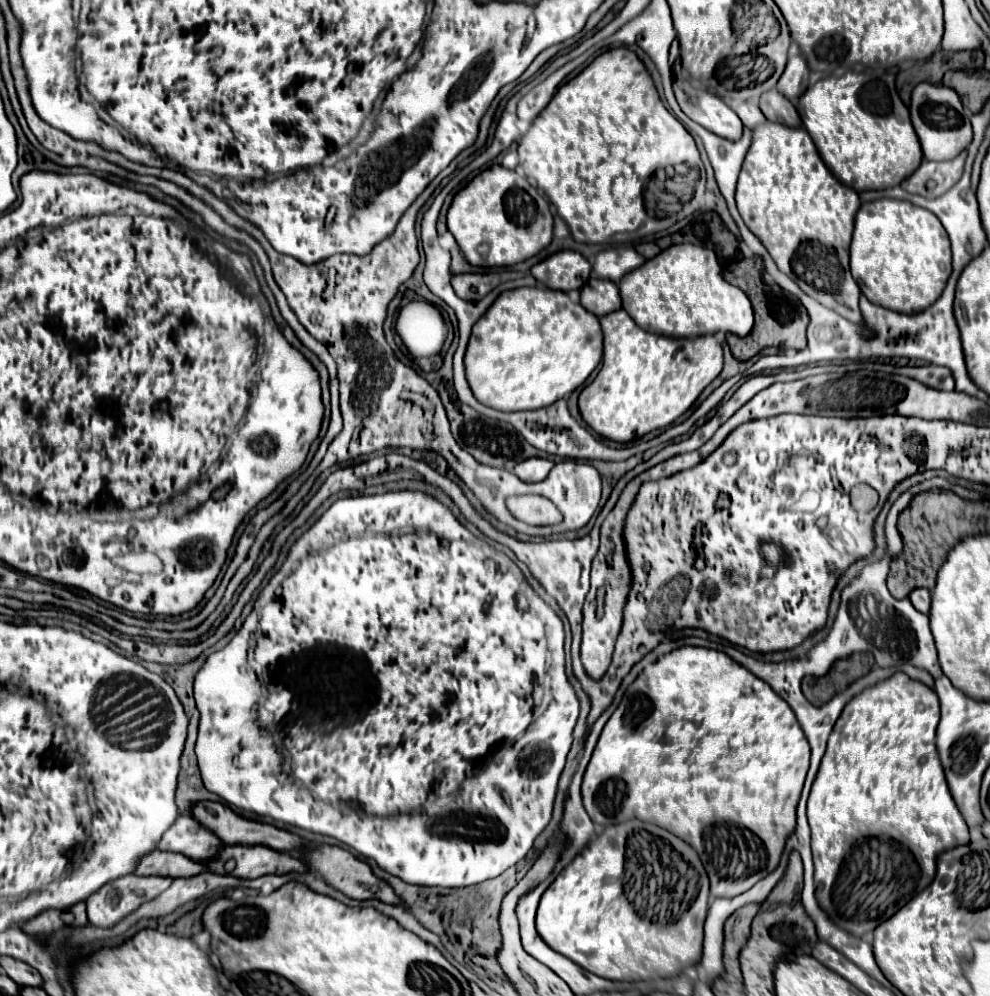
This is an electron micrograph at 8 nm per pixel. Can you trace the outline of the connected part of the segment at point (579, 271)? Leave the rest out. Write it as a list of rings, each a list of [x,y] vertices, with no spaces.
[[[561,250],[531,268],[535,280],[543,282],[551,290],[579,290],[587,282],[591,264],[573,250]]]

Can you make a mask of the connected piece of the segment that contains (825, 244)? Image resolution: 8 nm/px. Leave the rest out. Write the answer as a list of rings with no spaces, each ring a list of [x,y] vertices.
[[[765,122],[753,130],[753,144],[745,156],[737,182],[737,208],[749,230],[761,240],[777,268],[783,270],[799,288],[819,298],[821,304],[835,310],[851,322],[861,320],[859,296],[861,290],[849,272],[849,244],[853,234],[853,220],[859,210],[859,196],[855,190],[843,186],[823,164],[811,136],[805,128],[789,128],[783,124]]]

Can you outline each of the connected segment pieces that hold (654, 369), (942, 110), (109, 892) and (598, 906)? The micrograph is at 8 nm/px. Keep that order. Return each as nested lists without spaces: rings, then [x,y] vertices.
[[[617,310],[615,314],[607,314],[601,318],[603,330],[603,366],[595,380],[587,384],[579,394],[579,412],[581,418],[593,428],[599,436],[605,436],[615,442],[631,442],[639,436],[649,434],[651,430],[659,430],[669,426],[675,418],[679,418],[691,404],[697,400],[701,390],[721,372],[723,368],[723,350],[721,344],[713,336],[699,338],[667,338],[645,332],[639,328],[625,310]]]
[[[929,82],[917,84],[911,94],[911,122],[927,160],[953,160],[971,144],[973,138],[971,122],[963,114],[959,94],[947,86],[933,86]]]
[[[123,876],[93,892],[87,904],[87,918],[95,926],[109,928],[139,908],[149,896],[149,876]]]
[[[629,820],[603,828],[591,846],[585,846],[543,892],[537,908],[537,932],[549,948],[607,980],[673,978],[701,960],[707,898],[709,878],[695,850],[655,824]]]

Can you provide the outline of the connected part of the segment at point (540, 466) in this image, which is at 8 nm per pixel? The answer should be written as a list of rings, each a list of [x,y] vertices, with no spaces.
[[[529,458],[513,468],[513,474],[521,478],[523,482],[541,482],[547,478],[549,470],[553,468],[553,462],[547,458]]]

